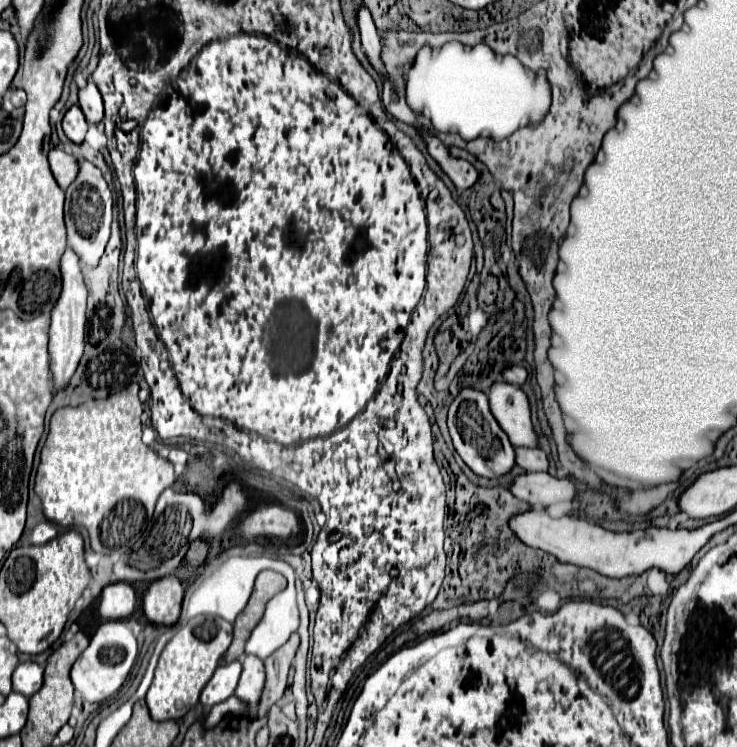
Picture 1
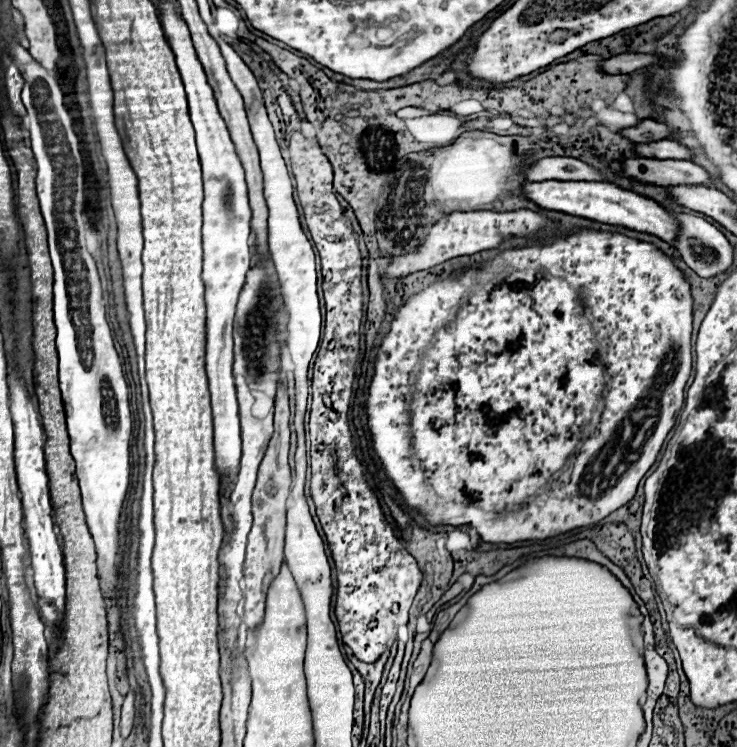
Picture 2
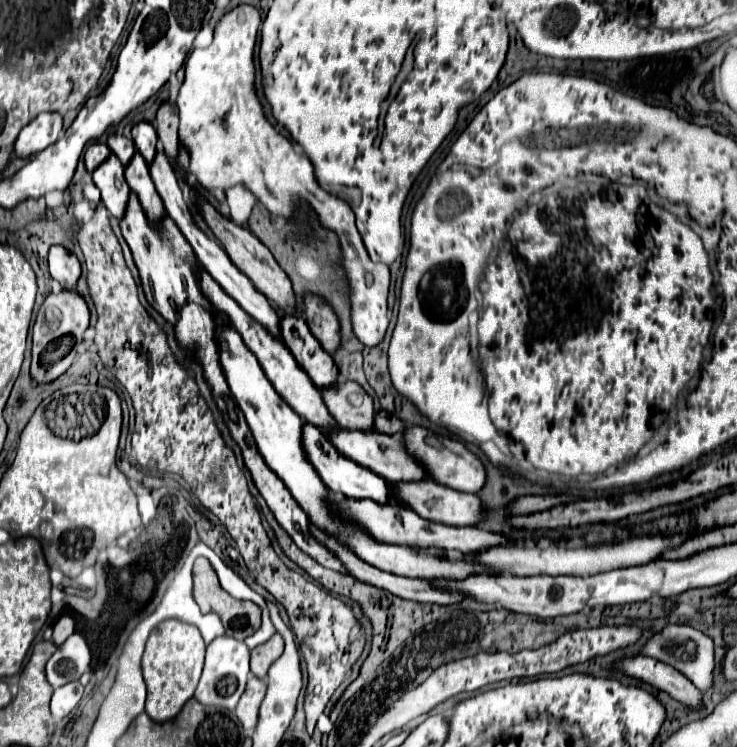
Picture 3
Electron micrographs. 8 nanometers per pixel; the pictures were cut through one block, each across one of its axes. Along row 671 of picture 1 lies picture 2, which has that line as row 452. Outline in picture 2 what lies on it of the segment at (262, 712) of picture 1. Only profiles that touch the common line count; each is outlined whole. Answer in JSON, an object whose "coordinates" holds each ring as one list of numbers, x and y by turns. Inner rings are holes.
{"coordinates":[[278,384,276,392,276,412,274,412,274,434,270,438,266,456,258,470,258,482,252,494,252,514,254,526,248,536,246,562,244,562,244,622,248,628,254,628,264,618,266,592,272,582,272,576,280,570,284,560,284,532,286,532,286,498,292,486,292,472,288,464,288,448,290,448,290,404,286,384]]}

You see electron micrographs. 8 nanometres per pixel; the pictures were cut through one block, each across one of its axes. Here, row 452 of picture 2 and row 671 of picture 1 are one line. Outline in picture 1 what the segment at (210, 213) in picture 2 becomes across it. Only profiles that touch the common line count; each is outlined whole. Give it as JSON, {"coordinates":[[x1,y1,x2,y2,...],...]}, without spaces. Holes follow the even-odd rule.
{"coordinates":[[238,660,232,664,226,664,226,666,218,666,214,676,210,678,210,682,204,686,204,690,200,694,200,702,206,708,210,708,210,706,216,706,216,704,228,700,236,690,240,670,242,670,242,666]]}

